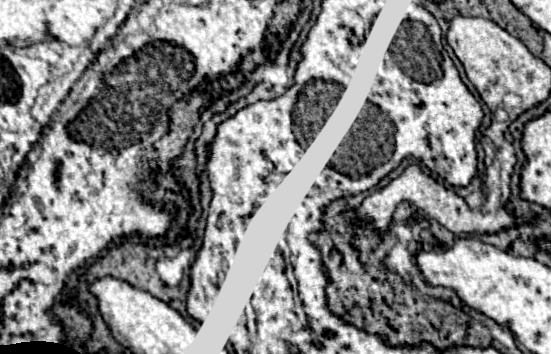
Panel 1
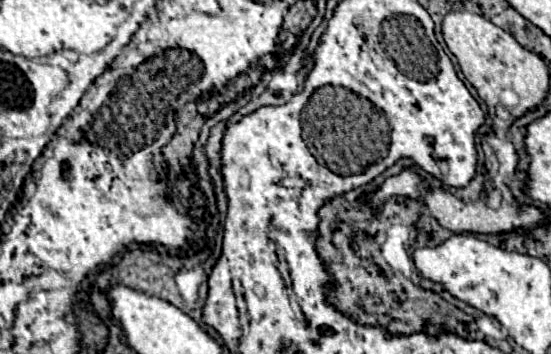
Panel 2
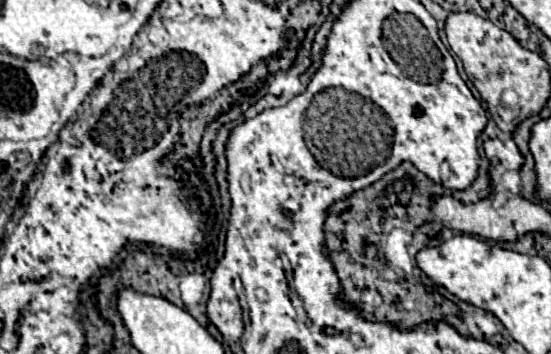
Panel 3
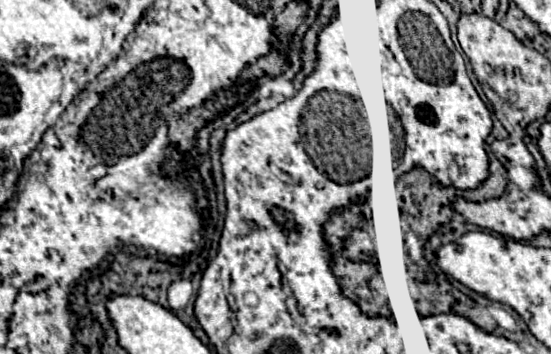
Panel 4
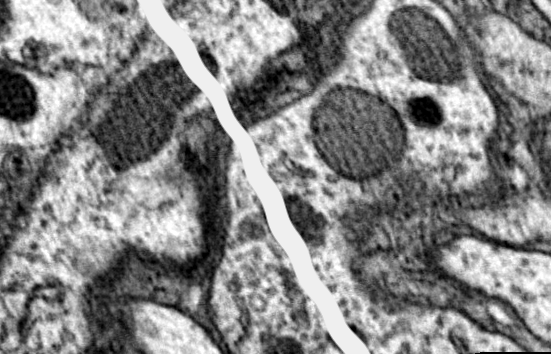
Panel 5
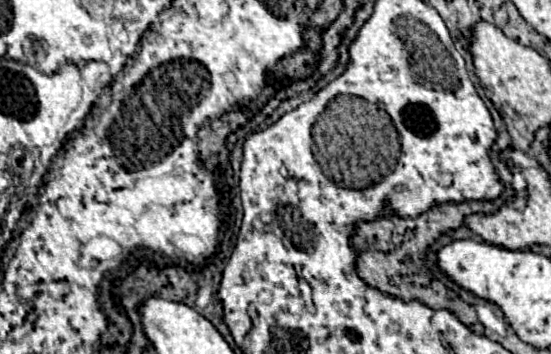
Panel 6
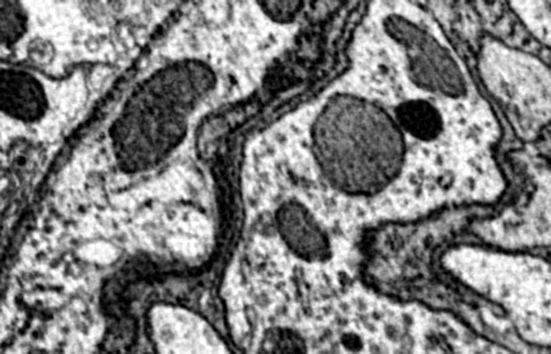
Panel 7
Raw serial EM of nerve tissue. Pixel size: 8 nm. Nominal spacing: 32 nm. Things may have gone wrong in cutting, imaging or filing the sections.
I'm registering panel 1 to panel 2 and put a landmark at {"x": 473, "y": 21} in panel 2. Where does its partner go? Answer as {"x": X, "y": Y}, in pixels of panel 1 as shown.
{"x": 483, "y": 26}

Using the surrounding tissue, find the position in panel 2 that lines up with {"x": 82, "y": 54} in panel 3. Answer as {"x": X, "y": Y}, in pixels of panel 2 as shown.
{"x": 82, "y": 54}

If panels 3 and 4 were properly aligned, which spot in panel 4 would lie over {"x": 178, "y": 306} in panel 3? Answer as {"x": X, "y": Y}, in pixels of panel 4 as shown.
{"x": 162, "y": 307}

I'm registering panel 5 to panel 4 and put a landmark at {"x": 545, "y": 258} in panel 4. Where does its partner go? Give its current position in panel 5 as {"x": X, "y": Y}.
{"x": 536, "y": 260}

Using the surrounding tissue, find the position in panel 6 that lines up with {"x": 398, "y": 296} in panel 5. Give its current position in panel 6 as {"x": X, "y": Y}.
{"x": 389, "y": 297}

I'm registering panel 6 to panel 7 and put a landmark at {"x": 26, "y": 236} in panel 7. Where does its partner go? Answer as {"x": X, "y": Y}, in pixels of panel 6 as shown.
{"x": 30, "y": 232}

